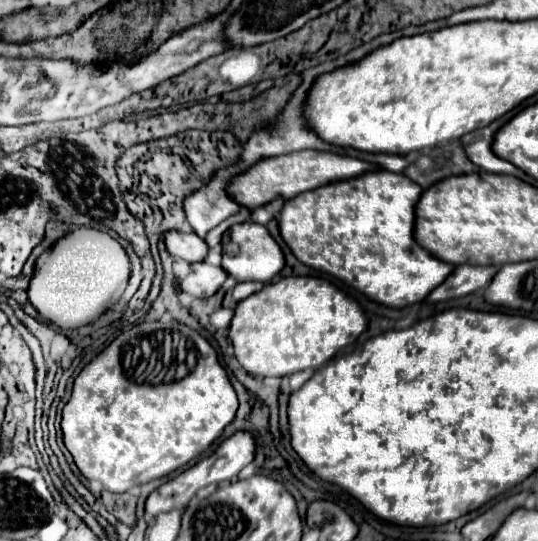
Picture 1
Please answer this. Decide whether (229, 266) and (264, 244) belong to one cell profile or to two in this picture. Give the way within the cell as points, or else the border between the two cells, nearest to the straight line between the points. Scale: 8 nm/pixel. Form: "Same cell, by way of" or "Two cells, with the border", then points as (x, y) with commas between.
Same cell, by way of (259, 258)

